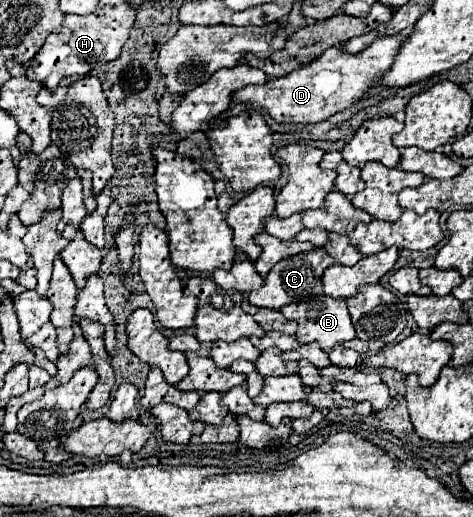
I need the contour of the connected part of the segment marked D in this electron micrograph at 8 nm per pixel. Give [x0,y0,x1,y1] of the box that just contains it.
[233,35,403,123]

